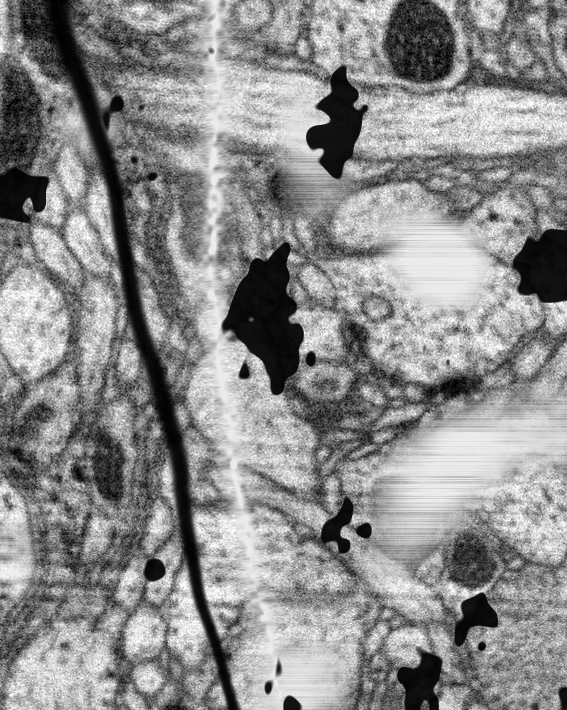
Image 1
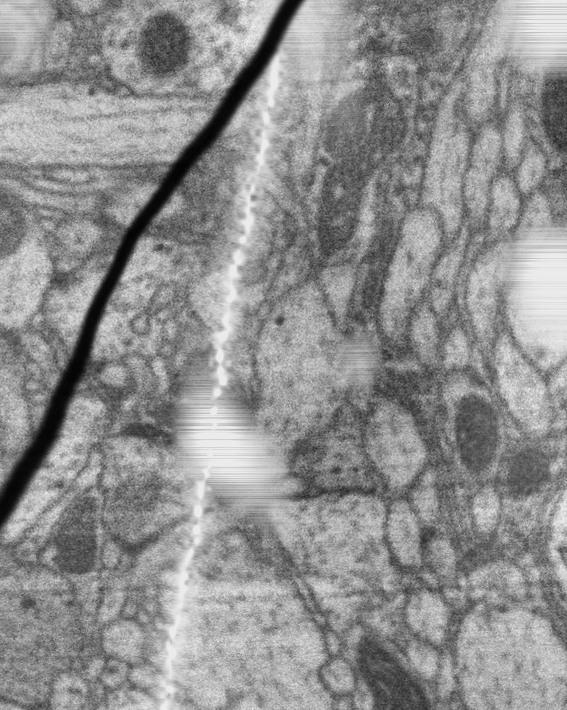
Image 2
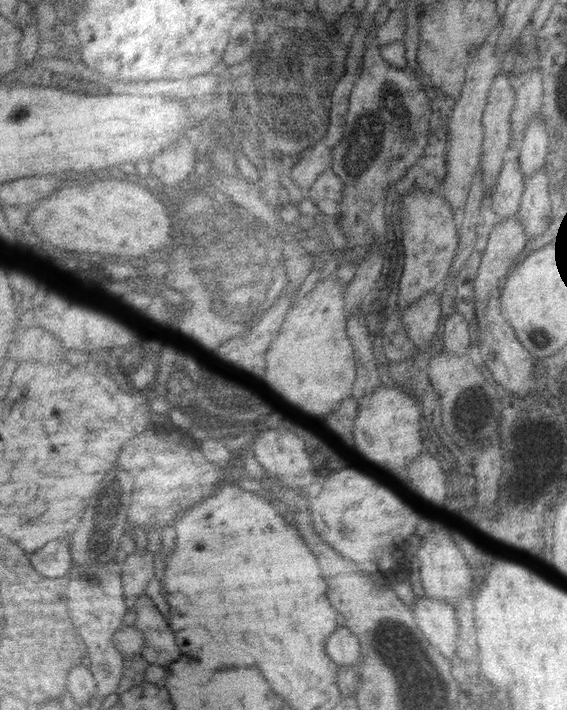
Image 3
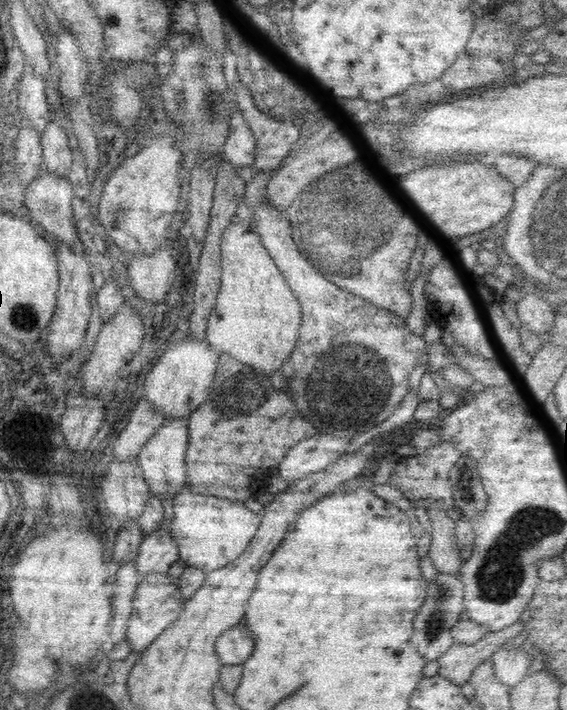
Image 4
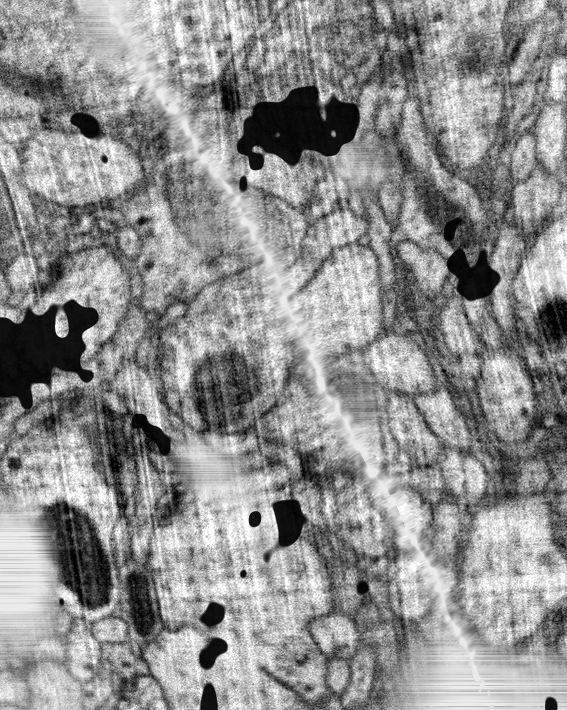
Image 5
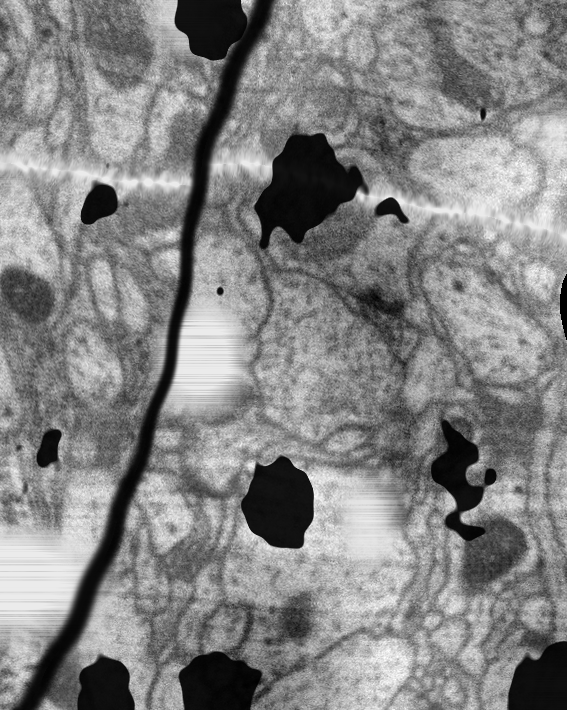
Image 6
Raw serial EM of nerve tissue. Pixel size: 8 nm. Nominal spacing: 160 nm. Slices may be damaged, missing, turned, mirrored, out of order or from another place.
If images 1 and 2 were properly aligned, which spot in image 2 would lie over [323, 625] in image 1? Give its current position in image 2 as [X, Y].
[212, 633]

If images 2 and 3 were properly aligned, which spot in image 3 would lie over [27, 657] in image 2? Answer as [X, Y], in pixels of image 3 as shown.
[41, 662]

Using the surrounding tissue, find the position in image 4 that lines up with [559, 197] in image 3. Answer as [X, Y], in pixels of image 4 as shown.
[6, 179]

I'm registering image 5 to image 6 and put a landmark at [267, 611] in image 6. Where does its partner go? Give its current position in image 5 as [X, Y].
[282, 598]

